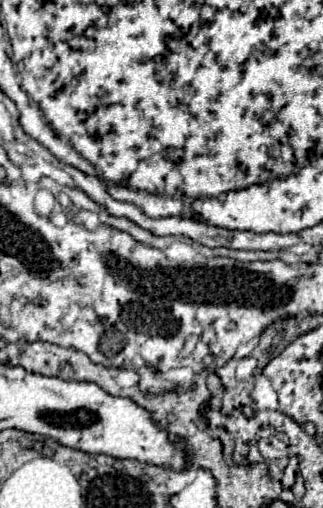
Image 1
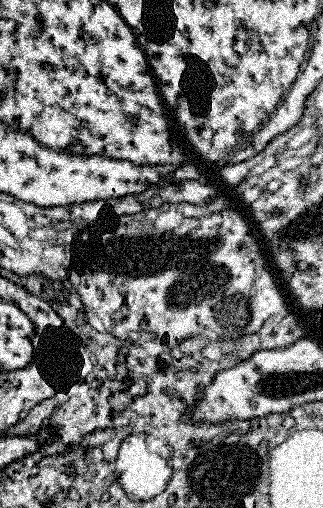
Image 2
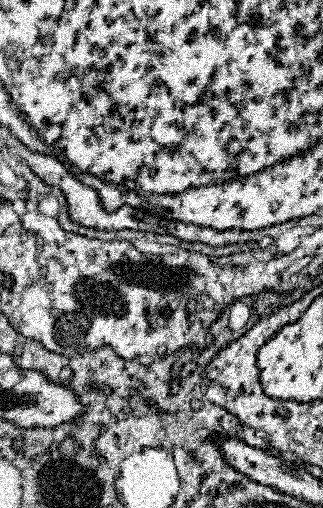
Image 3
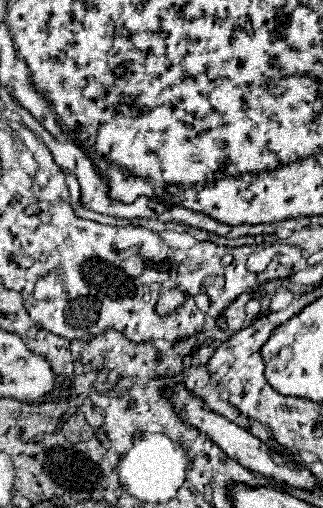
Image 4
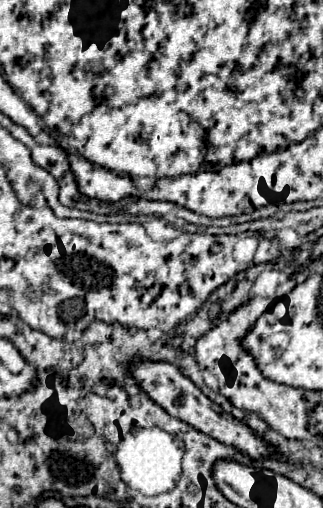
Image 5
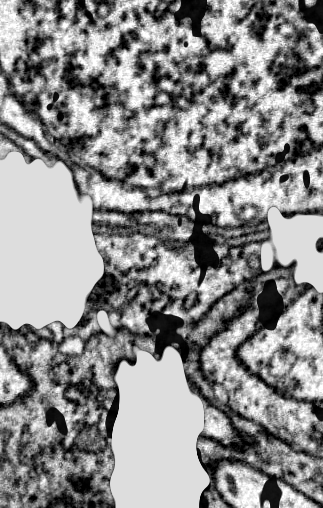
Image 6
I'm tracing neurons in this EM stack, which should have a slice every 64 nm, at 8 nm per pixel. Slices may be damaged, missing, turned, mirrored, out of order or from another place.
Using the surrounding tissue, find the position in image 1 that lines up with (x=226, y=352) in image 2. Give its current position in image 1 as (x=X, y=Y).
(x=116, y=381)

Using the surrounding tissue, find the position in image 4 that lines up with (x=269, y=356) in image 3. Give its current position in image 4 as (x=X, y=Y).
(x=279, y=352)

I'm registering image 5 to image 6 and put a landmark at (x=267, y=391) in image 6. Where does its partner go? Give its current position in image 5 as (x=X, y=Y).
(x=257, y=378)

